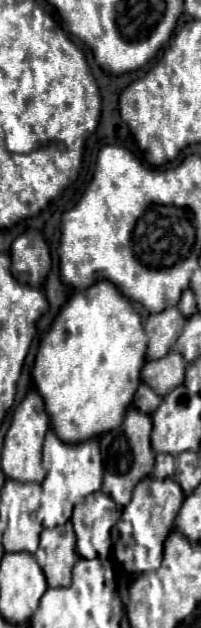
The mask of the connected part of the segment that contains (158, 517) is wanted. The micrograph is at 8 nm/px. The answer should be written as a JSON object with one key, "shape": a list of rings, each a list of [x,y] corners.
{"shape":[[[144,478],[142,482],[136,484],[134,494],[130,504],[124,508],[122,518],[130,520],[134,526],[134,536],[118,538],[114,546],[114,556],[116,560],[124,566],[126,572],[132,574],[142,574],[148,570],[158,570],[162,562],[162,544],[166,536],[174,528],[174,518],[184,502],[184,492],[178,482],[166,478],[166,480],[156,480],[156,478]]]}

